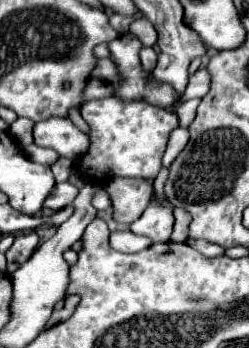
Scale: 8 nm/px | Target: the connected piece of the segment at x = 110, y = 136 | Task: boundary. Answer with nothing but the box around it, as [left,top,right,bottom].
[79,96,177,184]

